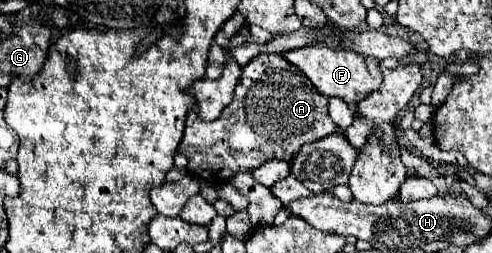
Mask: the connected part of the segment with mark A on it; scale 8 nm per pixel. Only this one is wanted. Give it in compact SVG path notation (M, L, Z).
M261 54L243 68L235 98L217 120L199 120L195 108L189 110L179 150L189 158L191 174L209 182L227 182L237 172L257 168L271 158L289 162L301 144L325 138L335 130L337 126L327 114L327 98L311 80L281 54Z

